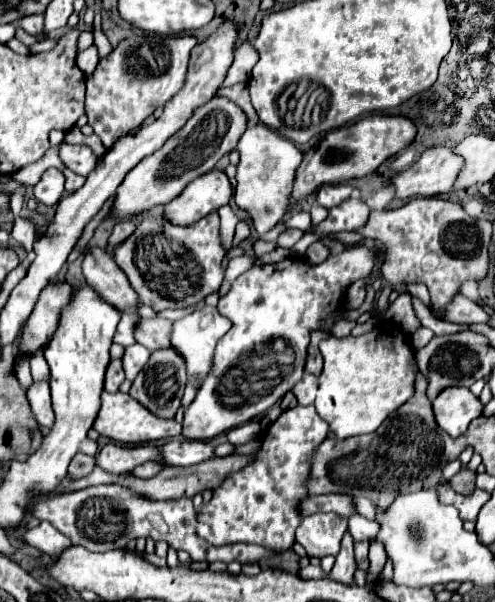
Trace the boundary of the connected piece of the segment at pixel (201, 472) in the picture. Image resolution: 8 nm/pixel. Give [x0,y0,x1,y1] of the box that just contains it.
[116,455,252,501]

